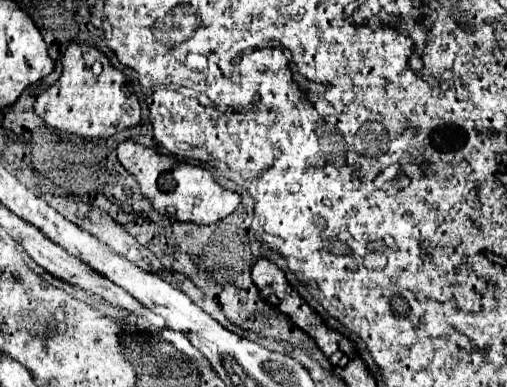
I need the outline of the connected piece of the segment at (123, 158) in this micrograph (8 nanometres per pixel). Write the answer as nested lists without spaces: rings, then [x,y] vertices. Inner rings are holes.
[[[126,140],[118,144],[118,160],[120,164],[136,178],[140,184],[142,196],[152,204],[156,212],[174,220],[174,222],[192,222],[198,226],[208,226],[220,222],[228,214],[232,214],[240,204],[240,194],[222,188],[208,170],[192,164],[176,162],[152,148],[146,148],[134,140]]]

